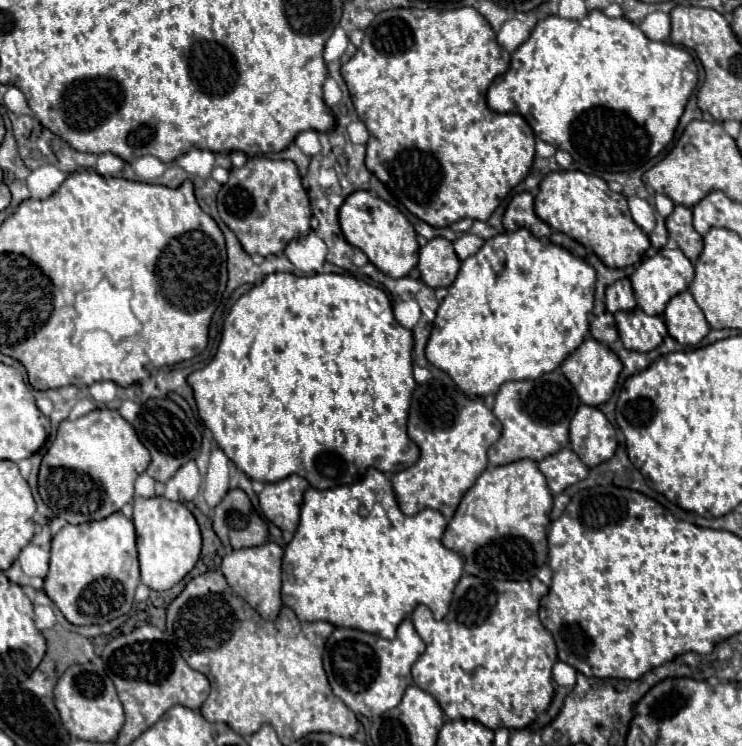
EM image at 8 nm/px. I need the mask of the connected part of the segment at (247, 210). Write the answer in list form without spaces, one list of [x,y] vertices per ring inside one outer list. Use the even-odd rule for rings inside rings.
[[[250,158],[246,166],[232,168],[230,180],[218,192],[216,204],[220,218],[250,256],[280,254],[290,240],[310,232],[310,200],[292,160]]]

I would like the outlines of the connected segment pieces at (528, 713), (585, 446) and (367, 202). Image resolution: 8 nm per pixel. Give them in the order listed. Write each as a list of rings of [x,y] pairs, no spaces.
[[[464,574],[454,590],[454,602],[446,618],[434,620],[428,606],[418,606],[410,620],[426,644],[424,654],[412,666],[412,678],[418,688],[432,694],[444,714],[450,720],[462,718],[480,720],[486,728],[498,730],[522,730],[530,726],[538,714],[542,714],[554,694],[552,686],[552,666],[558,662],[554,652],[552,634],[544,628],[538,616],[540,598],[548,592],[548,586],[538,578],[522,582],[500,582],[500,580],[482,580],[476,576]]]
[[[582,404],[570,422],[570,446],[588,468],[594,468],[616,452],[614,426],[598,408]]]
[[[358,190],[346,198],[346,202],[340,208],[340,226],[346,240],[352,246],[360,248],[378,270],[392,278],[408,276],[410,270],[418,264],[420,246],[416,240],[414,226],[398,208],[390,206],[378,196],[372,196],[370,192]]]

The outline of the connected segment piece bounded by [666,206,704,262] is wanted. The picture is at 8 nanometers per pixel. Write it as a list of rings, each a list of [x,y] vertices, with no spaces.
[[[676,206],[672,216],[666,218],[666,228],[668,228],[668,236],[678,242],[678,246],[686,254],[686,258],[690,258],[694,262],[704,248],[704,240],[692,228],[692,210],[686,206]]]

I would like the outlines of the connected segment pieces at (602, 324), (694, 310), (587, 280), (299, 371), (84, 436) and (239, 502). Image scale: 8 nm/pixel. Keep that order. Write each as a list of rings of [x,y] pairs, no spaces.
[[[604,312],[596,318],[592,318],[590,322],[590,334],[602,342],[602,344],[612,344],[618,340],[618,328],[616,328],[616,320],[614,320],[614,314],[610,312]]]
[[[688,290],[674,296],[668,302],[664,312],[664,322],[668,334],[684,346],[700,344],[702,338],[710,332],[710,326],[704,320],[704,312],[700,312],[700,306],[694,302]]]
[[[526,228],[498,234],[486,240],[478,254],[462,262],[458,278],[436,310],[426,358],[444,370],[468,398],[496,394],[510,380],[536,380],[556,370],[582,344],[588,332],[588,316],[594,308],[594,284],[594,268],[562,246],[542,242]]]
[[[274,272],[266,276],[266,280],[246,294],[238,298],[238,302],[232,306],[230,314],[224,322],[222,342],[218,346],[216,356],[212,362],[196,370],[188,376],[188,384],[194,390],[194,398],[198,404],[200,418],[204,420],[206,428],[214,434],[214,440],[224,450],[224,454],[252,480],[258,482],[276,482],[290,474],[304,476],[314,488],[326,490],[336,488],[342,484],[354,484],[364,476],[368,468],[376,468],[384,474],[400,472],[404,468],[410,468],[418,456],[418,446],[408,438],[406,432],[406,420],[410,410],[410,398],[416,388],[416,380],[412,376],[412,332],[404,326],[400,326],[392,314],[392,302],[384,294],[384,290],[370,286],[364,280],[358,280],[348,274],[314,274],[314,276],[296,276],[290,272]]]
[[[96,408],[86,416],[76,420],[64,420],[58,426],[56,440],[48,448],[42,458],[40,474],[38,474],[38,490],[46,506],[54,512],[54,516],[64,518],[70,524],[82,524],[92,520],[102,520],[118,510],[134,498],[134,482],[148,468],[150,452],[138,440],[130,422],[126,422],[116,410]]]
[[[230,490],[214,508],[212,520],[216,536],[230,548],[248,548],[254,544],[260,546],[268,538],[268,526],[260,516],[256,516],[244,490]]]

